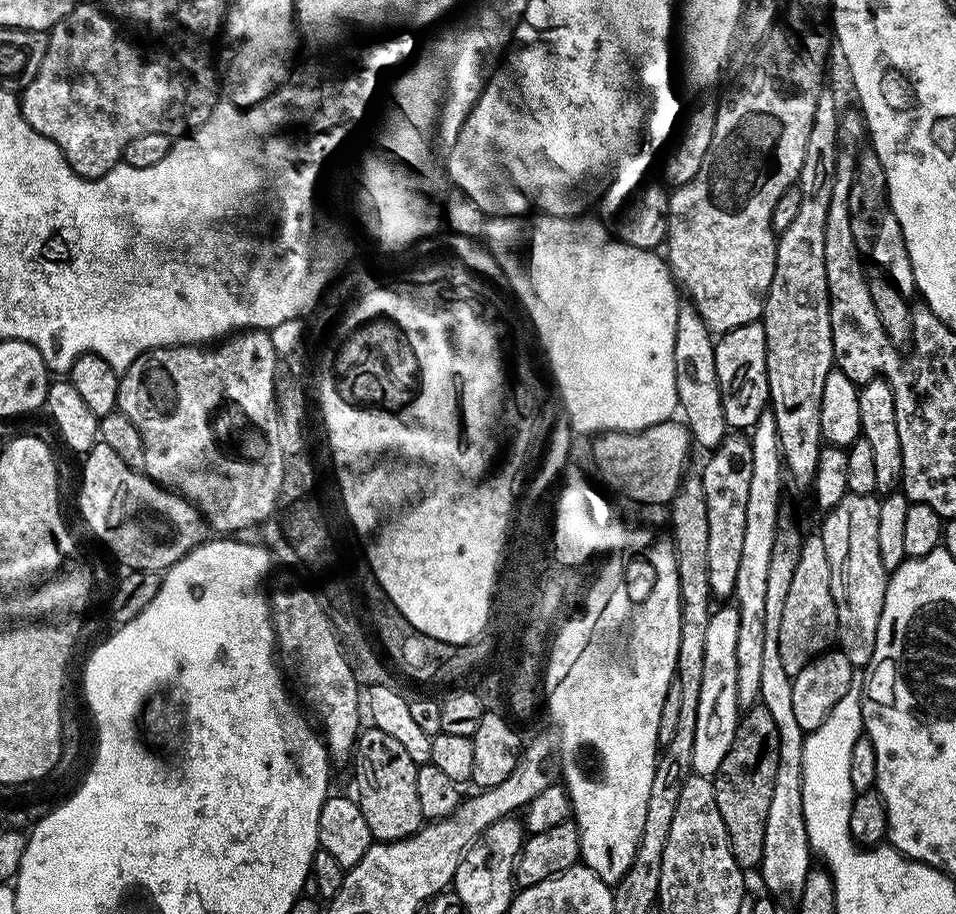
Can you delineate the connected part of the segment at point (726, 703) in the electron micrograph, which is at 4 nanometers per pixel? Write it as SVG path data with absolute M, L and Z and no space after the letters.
M720 606L713 611L710 627L706 630L706 663L702 674L702 694L698 694L698 726L694 730L692 771L695 775L715 777L718 766L722 766L722 758L726 758L726 750L730 750L734 742L741 715L742 709L738 702L738 610L735 606Z

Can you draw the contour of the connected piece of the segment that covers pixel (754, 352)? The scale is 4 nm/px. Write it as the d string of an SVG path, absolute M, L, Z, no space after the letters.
M757 322L738 326L734 330L723 333L716 340L714 362L718 366L718 386L722 390L722 406L726 410L726 422L732 430L751 430L762 418L764 412L769 411L768 379L766 378L766 330L763 323Z

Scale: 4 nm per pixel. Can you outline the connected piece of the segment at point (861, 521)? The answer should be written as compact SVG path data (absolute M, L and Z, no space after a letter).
M847 492L838 502L838 506L823 513L824 525L818 528L822 546L826 546L826 558L830 561L830 590L834 594L836 613L838 614L838 648L850 658L853 669L867 669L874 654L874 642L878 638L878 622L882 618L882 606L888 589L887 572L882 566L882 557L878 554L878 510L880 500L875 495Z

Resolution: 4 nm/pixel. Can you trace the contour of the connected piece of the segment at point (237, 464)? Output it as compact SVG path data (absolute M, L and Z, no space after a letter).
M263 328L241 330L211 346L197 346L195 344L172 344L169 348L152 348L134 358L132 365L120 377L117 409L138 426L138 434L142 434L142 446L146 454L143 471L155 480L157 484L168 488L171 492L178 492L181 496L191 500L200 509L207 527L216 532L240 532L243 528L263 525L271 518L278 507L282 496L284 462L282 450L278 444L279 415L276 413L274 394L274 368L278 355L274 350L269 333Z

